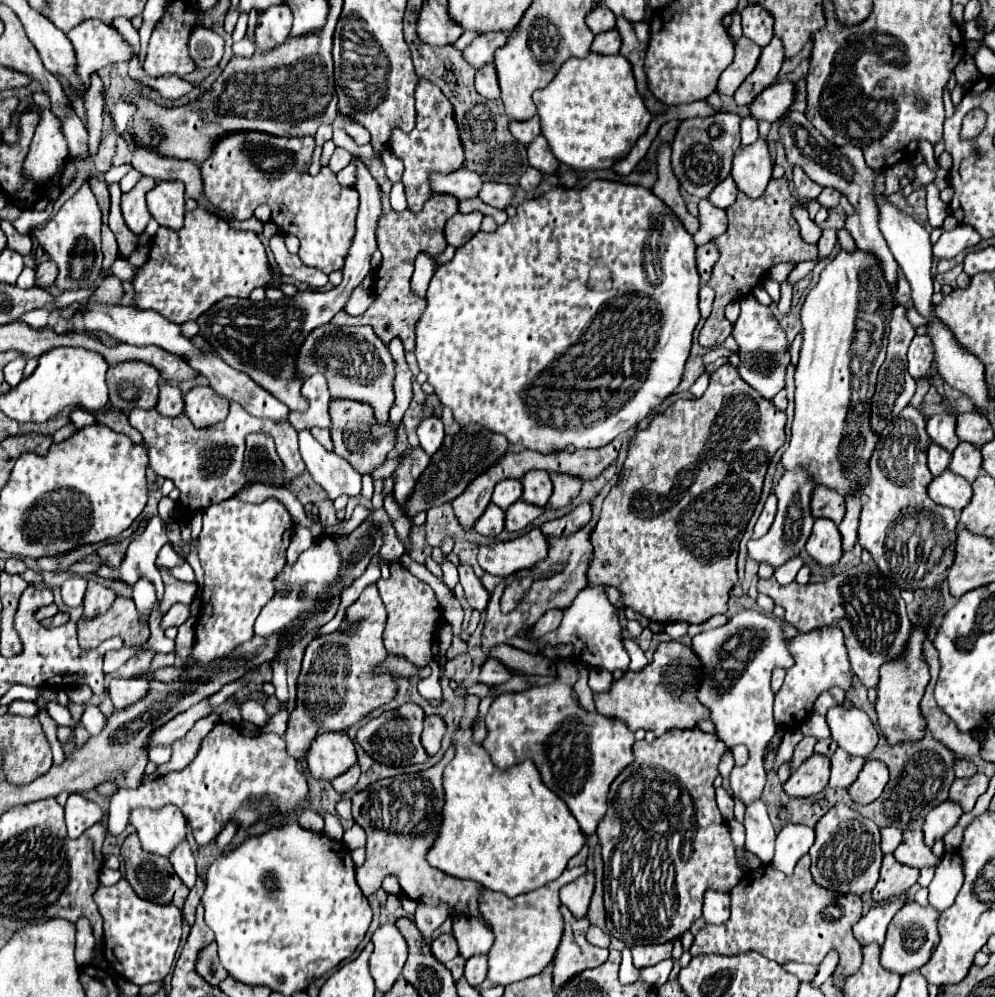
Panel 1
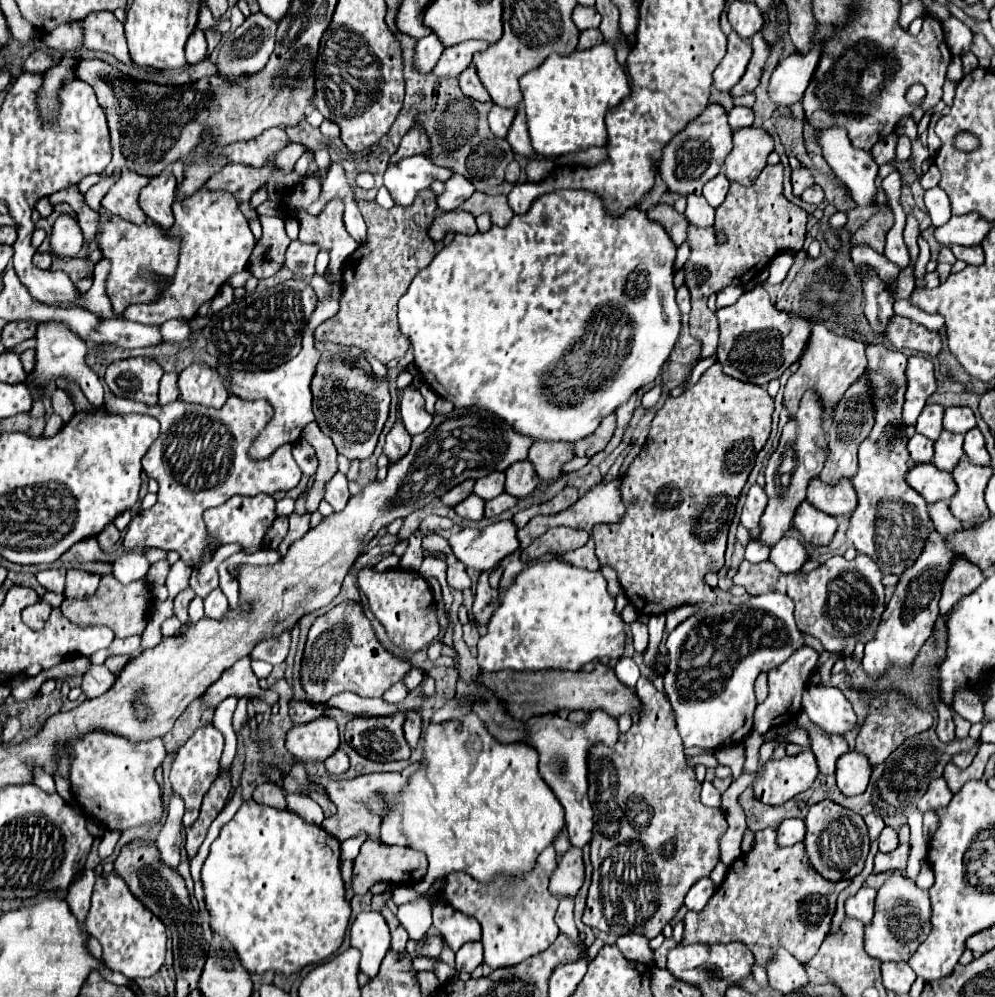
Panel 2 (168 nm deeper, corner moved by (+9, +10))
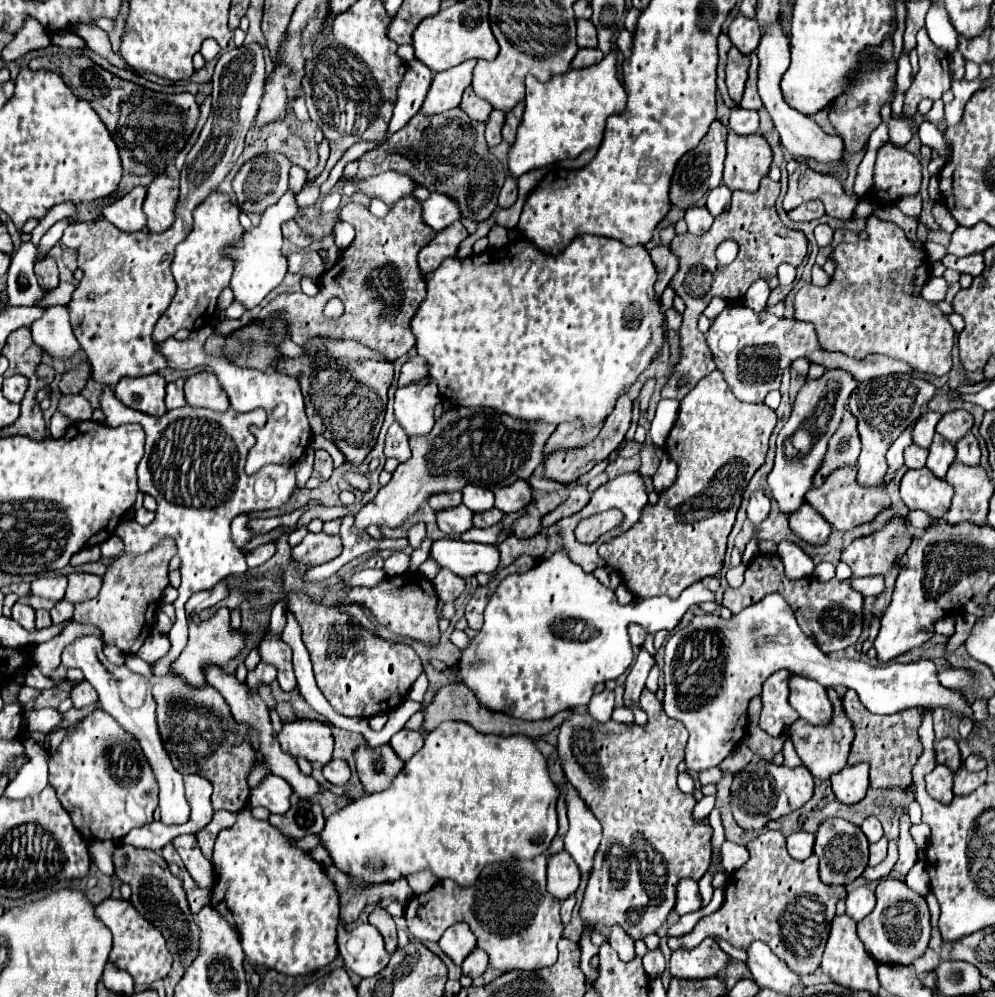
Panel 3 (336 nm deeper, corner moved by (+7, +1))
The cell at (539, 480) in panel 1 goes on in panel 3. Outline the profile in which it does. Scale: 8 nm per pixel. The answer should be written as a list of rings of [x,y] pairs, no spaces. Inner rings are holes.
[[[517,480],[513,486],[505,486],[495,490],[495,508],[503,514],[517,512],[531,502],[531,486],[525,480]]]

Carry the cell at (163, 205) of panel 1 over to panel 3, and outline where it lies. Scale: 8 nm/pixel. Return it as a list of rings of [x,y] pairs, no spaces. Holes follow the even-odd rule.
[[[157,176],[143,202],[143,212],[147,216],[149,232],[163,232],[175,222],[175,206],[179,200],[179,180],[169,176]]]

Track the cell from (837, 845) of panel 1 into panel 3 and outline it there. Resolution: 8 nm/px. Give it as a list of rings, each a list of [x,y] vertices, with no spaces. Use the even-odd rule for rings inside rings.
[[[831,818],[823,822],[817,830],[817,840],[815,840],[815,854],[819,858],[821,880],[825,884],[851,884],[867,868],[867,860],[869,860],[867,848],[869,848],[867,836],[861,832],[859,826],[839,818]]]

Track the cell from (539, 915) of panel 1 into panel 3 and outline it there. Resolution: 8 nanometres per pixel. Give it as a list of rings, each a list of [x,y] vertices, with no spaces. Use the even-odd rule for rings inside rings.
[[[547,856],[531,860],[507,860],[485,866],[475,886],[459,886],[453,880],[437,882],[427,894],[415,894],[405,906],[409,932],[419,942],[437,942],[457,922],[469,924],[477,946],[489,954],[489,964],[499,972],[537,970],[555,964],[557,942],[563,932],[559,900],[545,890]]]

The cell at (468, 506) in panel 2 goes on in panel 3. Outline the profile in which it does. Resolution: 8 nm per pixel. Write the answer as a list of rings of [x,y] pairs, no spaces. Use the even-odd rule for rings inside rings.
[[[453,506],[447,510],[435,512],[437,526],[441,532],[445,532],[451,538],[459,538],[465,530],[473,526],[473,512],[467,510],[467,506]]]

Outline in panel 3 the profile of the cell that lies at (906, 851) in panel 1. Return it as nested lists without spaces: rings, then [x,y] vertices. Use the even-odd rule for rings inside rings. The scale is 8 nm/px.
[[[883,836],[879,842],[869,846],[869,866],[877,866],[887,856],[887,838]]]

